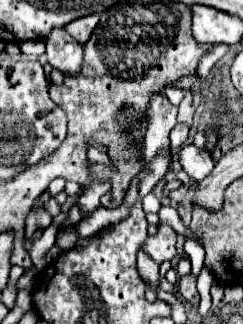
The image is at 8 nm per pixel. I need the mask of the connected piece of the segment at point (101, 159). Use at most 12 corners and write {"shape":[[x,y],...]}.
{"shape":[[87,144],[87,158],[91,164],[103,164],[116,170],[107,153]]}

